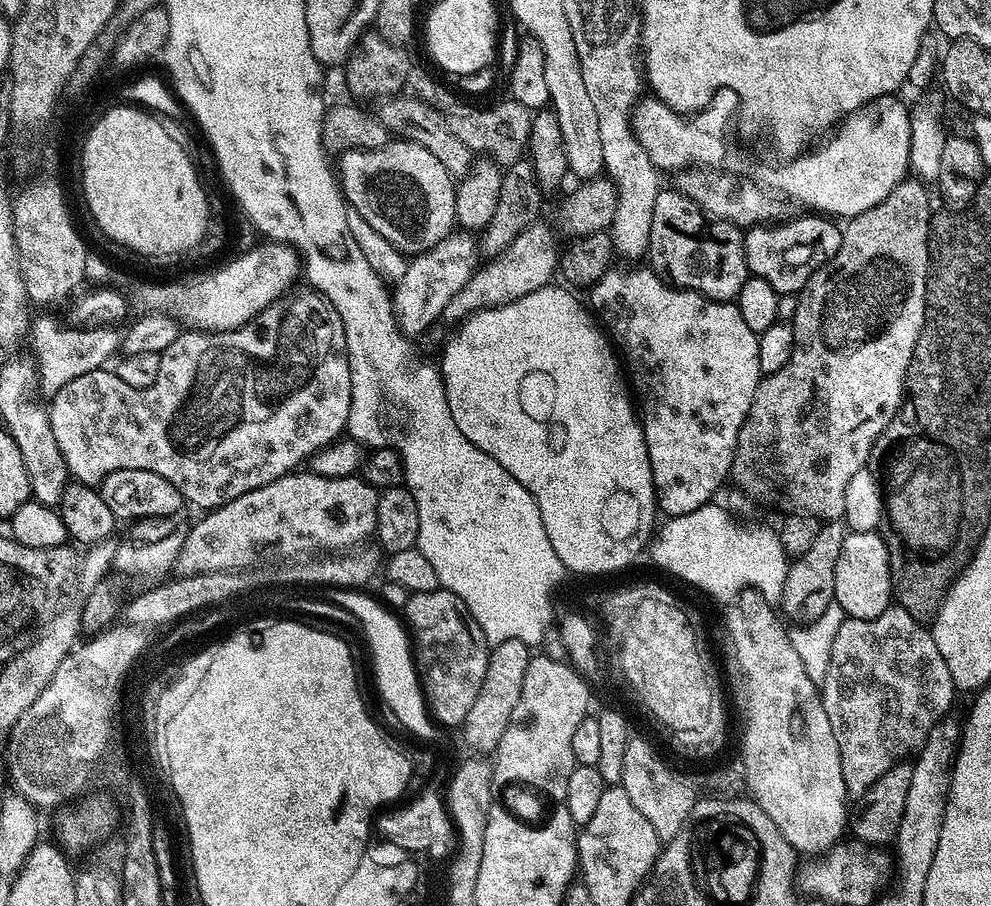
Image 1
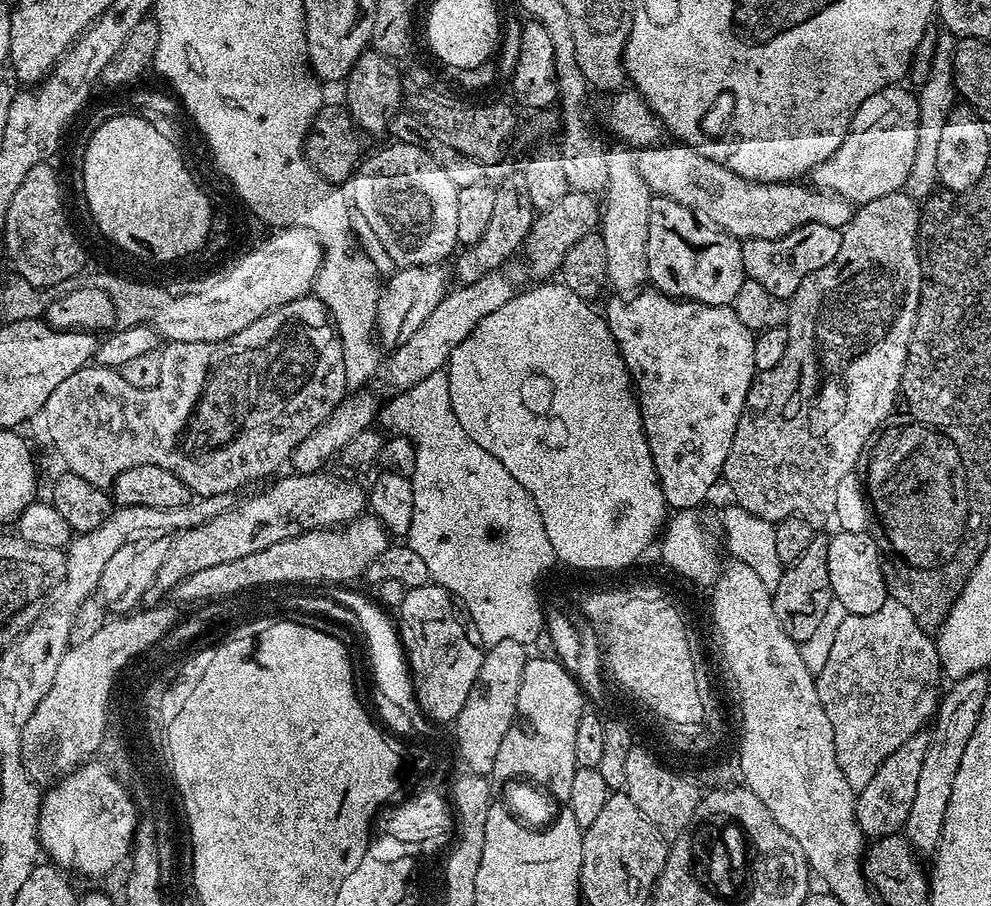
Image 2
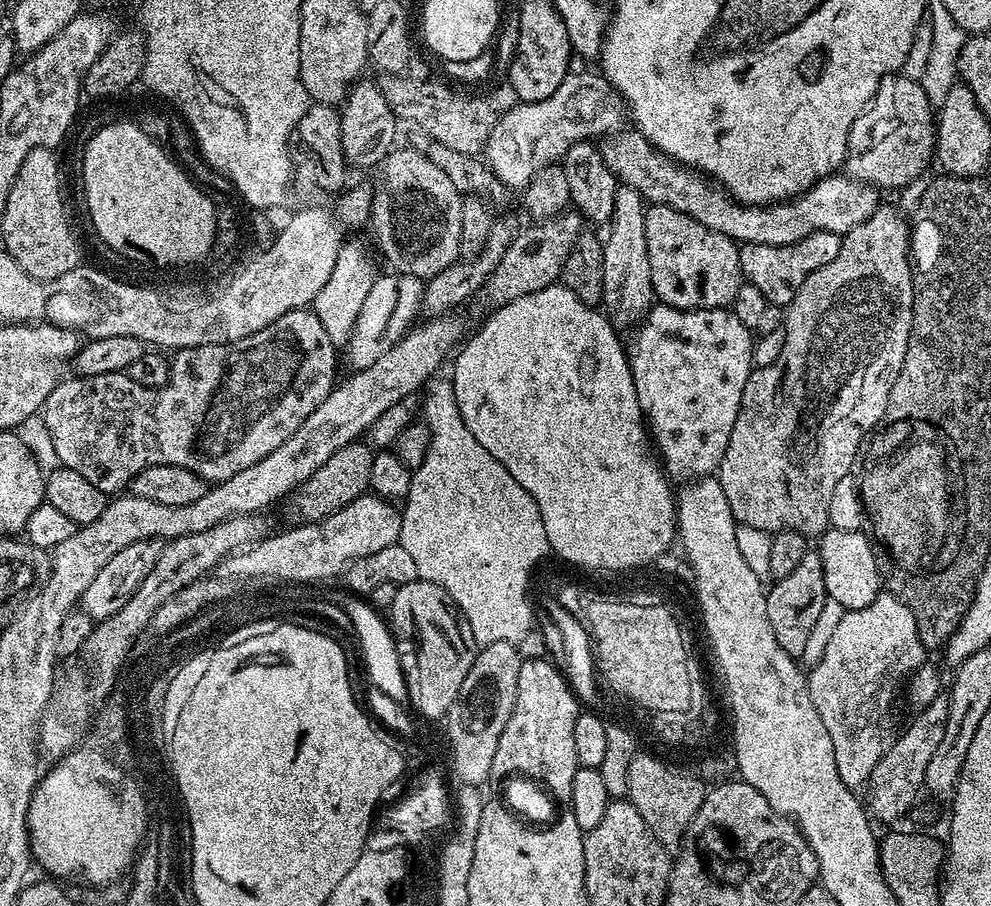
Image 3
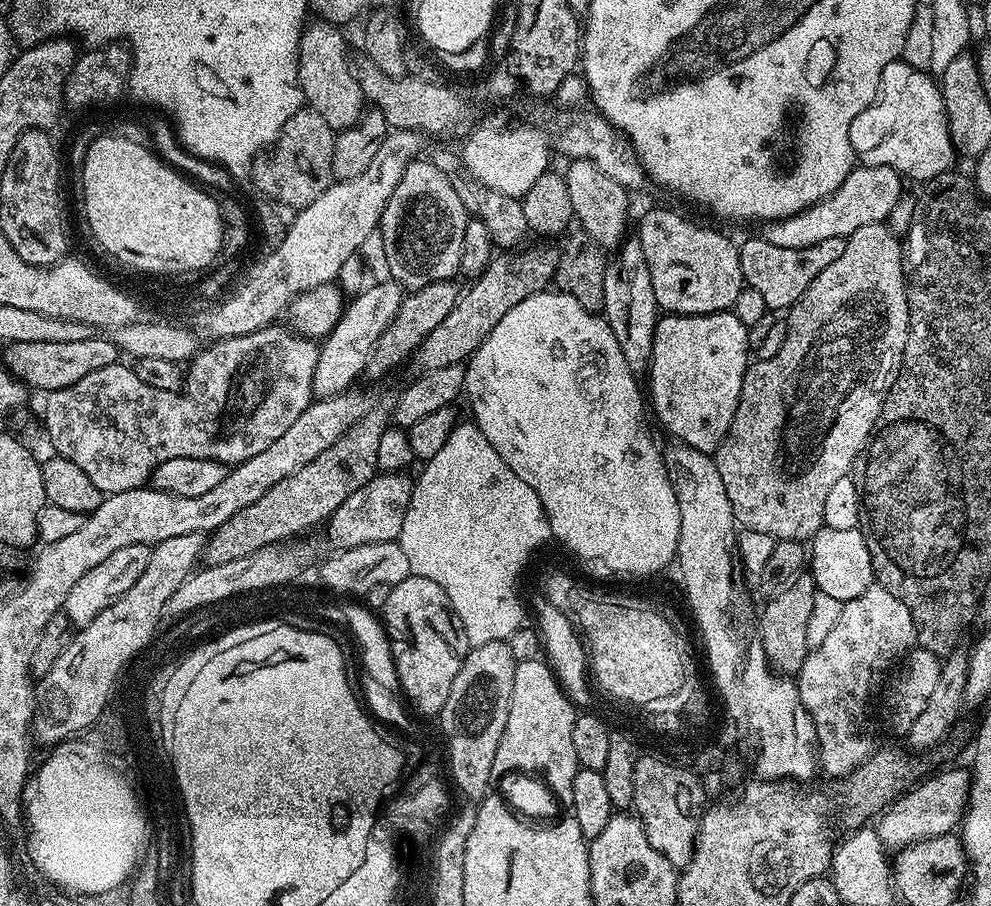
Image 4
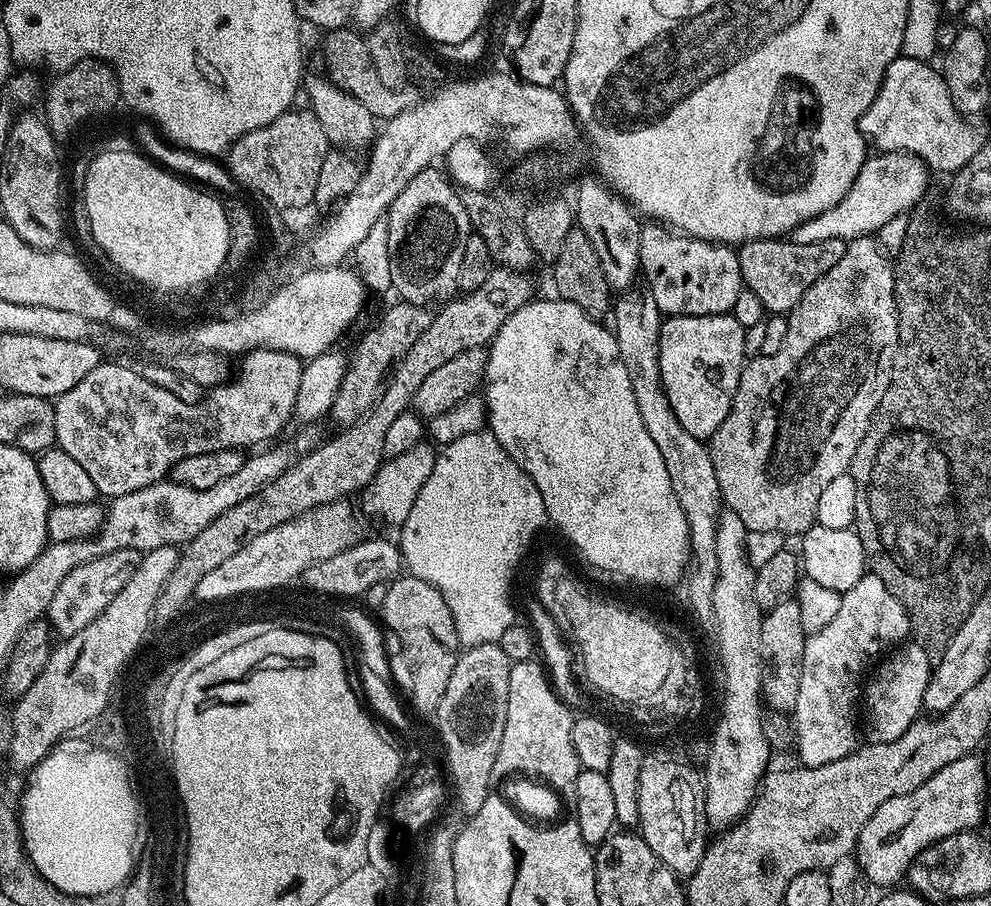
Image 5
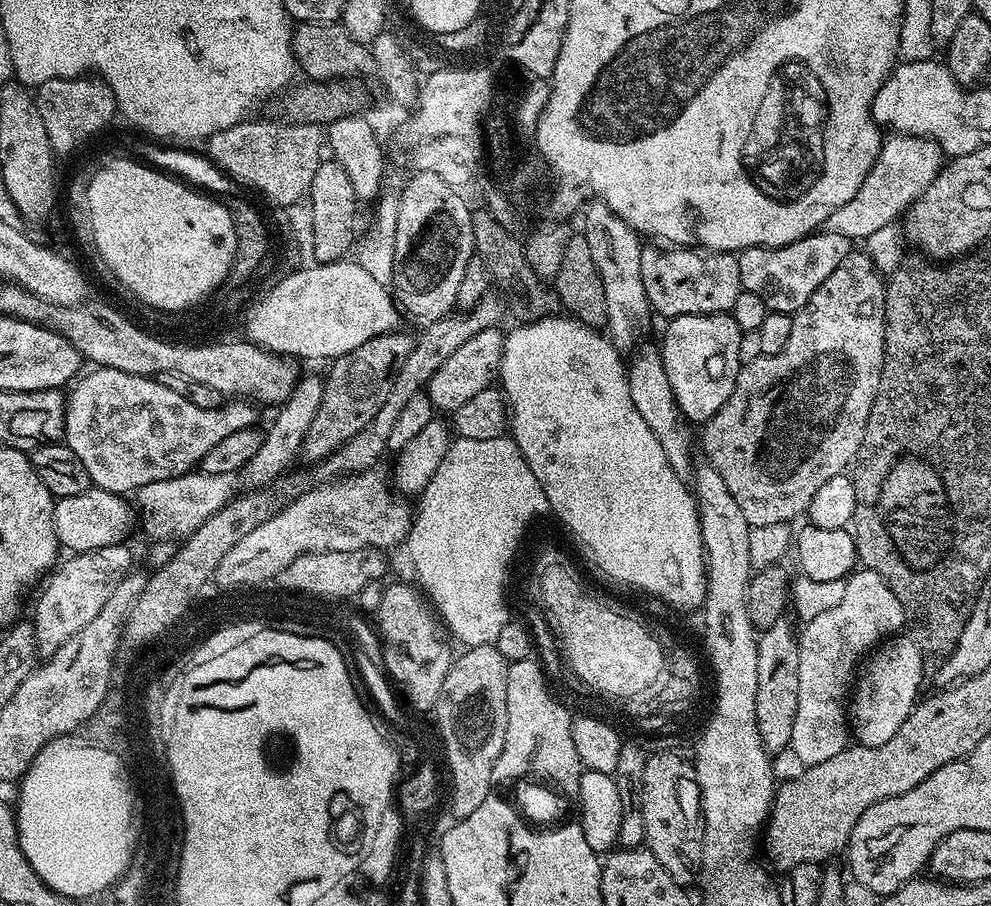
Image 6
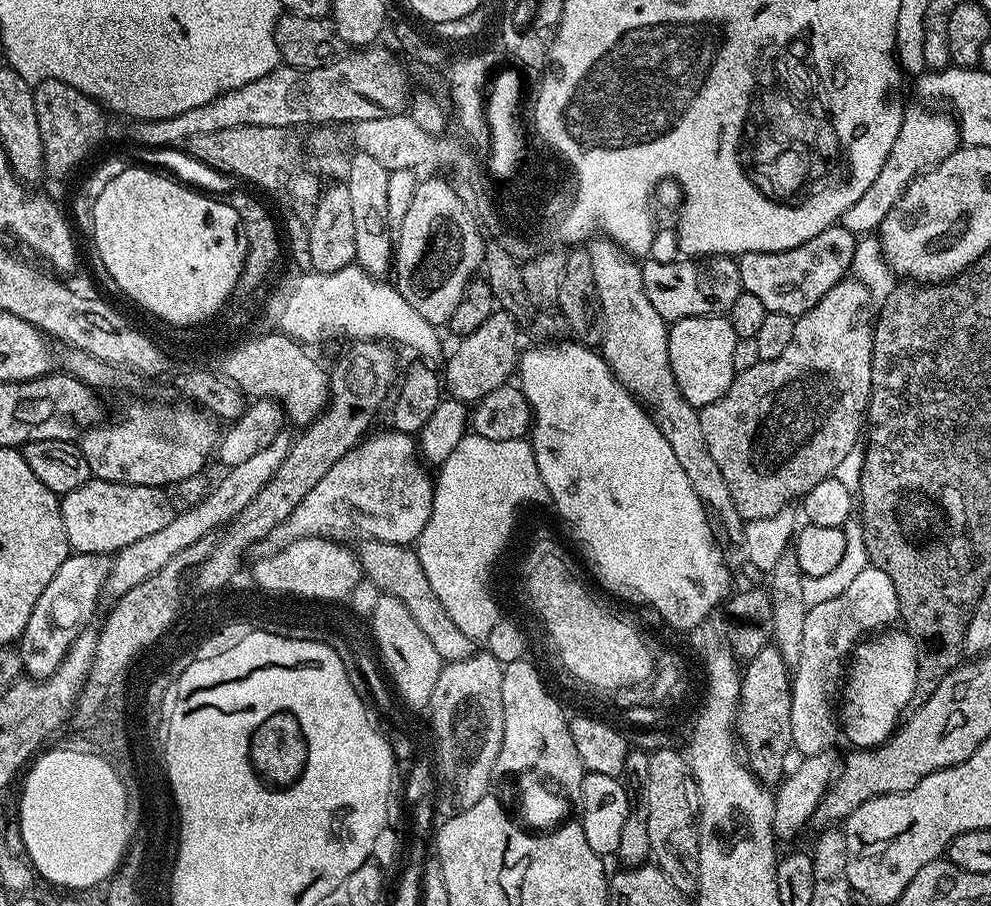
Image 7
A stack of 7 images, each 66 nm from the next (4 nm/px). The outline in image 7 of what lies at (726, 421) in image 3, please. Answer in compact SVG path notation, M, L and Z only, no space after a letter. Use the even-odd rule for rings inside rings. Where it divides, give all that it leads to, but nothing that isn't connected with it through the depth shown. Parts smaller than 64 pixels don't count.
M727 315L682 318L669 327L670 370L686 402L699 410L728 392L730 382L737 374L734 366L734 346L737 339L734 326L728 321Z

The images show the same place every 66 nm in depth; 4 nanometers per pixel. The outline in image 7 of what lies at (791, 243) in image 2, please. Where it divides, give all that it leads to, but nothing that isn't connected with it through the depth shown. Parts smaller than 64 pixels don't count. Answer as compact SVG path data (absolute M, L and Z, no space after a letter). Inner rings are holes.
M833 226L822 230L818 238L810 238L810 242L802 242L802 246L794 246L790 250L741 252L736 260L740 287L754 294L754 298L759 298L768 312L798 317L806 310L818 306L820 299L839 280L849 275L857 239L857 233L843 226Z

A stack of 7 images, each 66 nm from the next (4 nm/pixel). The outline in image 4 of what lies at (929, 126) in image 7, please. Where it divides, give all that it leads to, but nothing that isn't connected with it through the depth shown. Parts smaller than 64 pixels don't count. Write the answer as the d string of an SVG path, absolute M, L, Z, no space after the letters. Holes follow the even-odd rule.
M857 166L852 169L846 182L842 182L842 186L834 190L832 196L826 197L814 206L803 208L790 218L771 221L765 227L768 229L762 232L763 239L774 242L774 246L786 246L786 250L798 250L802 246L814 246L826 238L847 238L862 226L883 224L887 221L890 210L894 210L894 206L900 201L900 183L900 173L890 166Z

